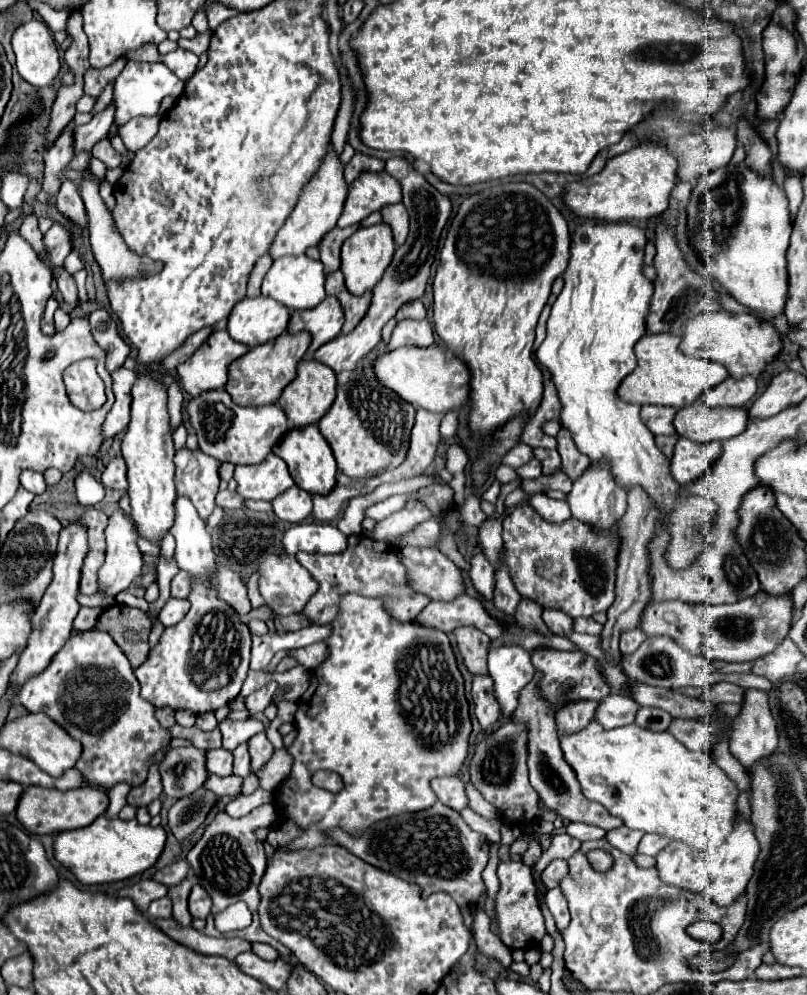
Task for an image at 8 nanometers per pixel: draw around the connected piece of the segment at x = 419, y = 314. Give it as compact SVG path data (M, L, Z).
M414 300L410 304L404 304L398 314L396 314L396 320L404 320L404 318L412 318L412 320L424 320L426 318L426 308L420 300Z

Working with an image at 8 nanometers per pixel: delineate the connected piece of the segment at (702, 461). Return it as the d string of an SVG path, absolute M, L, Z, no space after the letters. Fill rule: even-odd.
M680 436L674 446L674 456L670 460L670 472L680 484L694 482L694 478L700 478L714 464L714 458L718 458L720 452L720 442L700 444Z

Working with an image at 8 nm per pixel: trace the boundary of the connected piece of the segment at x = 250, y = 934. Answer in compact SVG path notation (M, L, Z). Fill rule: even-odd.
M264 804L264 806L258 806L256 810L252 810L248 816L244 818L230 818L226 812L218 812L214 816L214 820L204 828L204 834L202 838L194 844L194 848L188 852L188 862L194 870L194 876L198 880L198 884L212 896L212 912L210 916L206 918L206 928L204 928L204 934L208 936L240 936L240 938L246 938L248 942L266 942L270 944L272 948L278 950L278 954L282 958L290 958L290 950L286 946L282 946L276 938L270 938L262 928L260 928L260 920L258 920L258 904L260 904L260 894L258 894L258 884L266 872L266 856L264 856L264 848L262 848L262 842L258 842L258 838L254 836L254 830L256 828L262 828L262 826L270 826L272 822L276 820L276 810L272 804ZM238 900L244 900L254 916L252 924L244 930L238 930L238 932L230 932L230 934L222 934L214 928L214 916L218 912L222 912L224 908L228 908L230 904L238 902Z

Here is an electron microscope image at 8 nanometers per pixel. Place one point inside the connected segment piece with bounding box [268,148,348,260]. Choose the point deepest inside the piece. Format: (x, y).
(321, 204)

